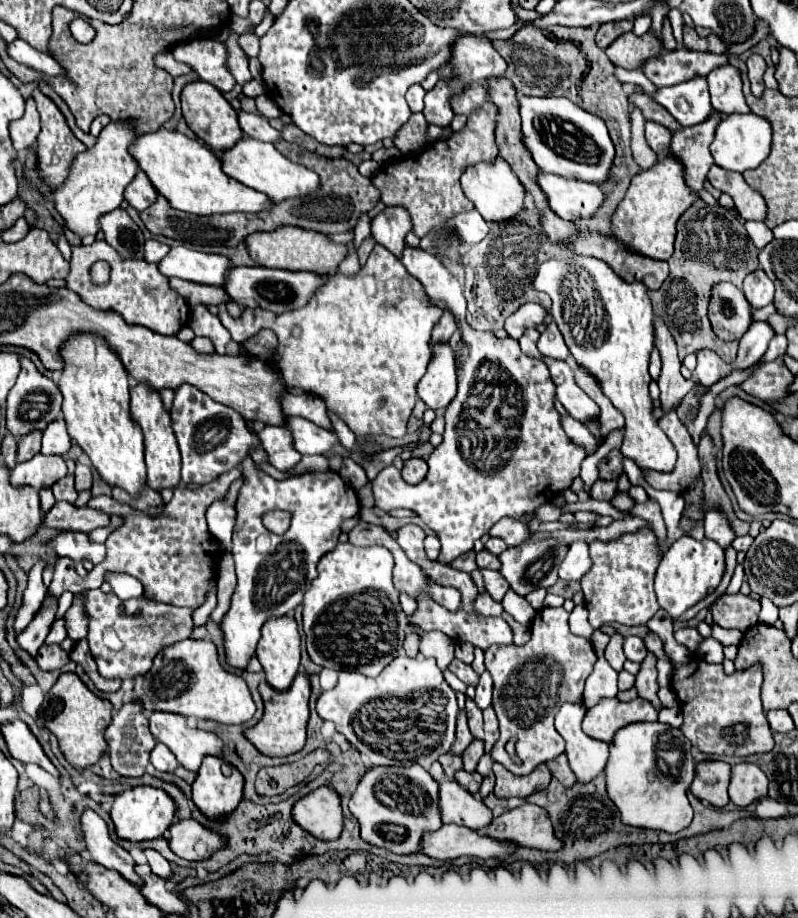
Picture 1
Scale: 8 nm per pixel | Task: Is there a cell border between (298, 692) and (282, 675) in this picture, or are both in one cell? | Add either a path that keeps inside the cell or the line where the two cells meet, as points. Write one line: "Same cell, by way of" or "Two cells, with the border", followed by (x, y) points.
Two cells, with the border (264, 678), (268, 681), (268, 684), (272, 686), (272, 688), (284, 691), (292, 685), (294, 678), (301, 671)

